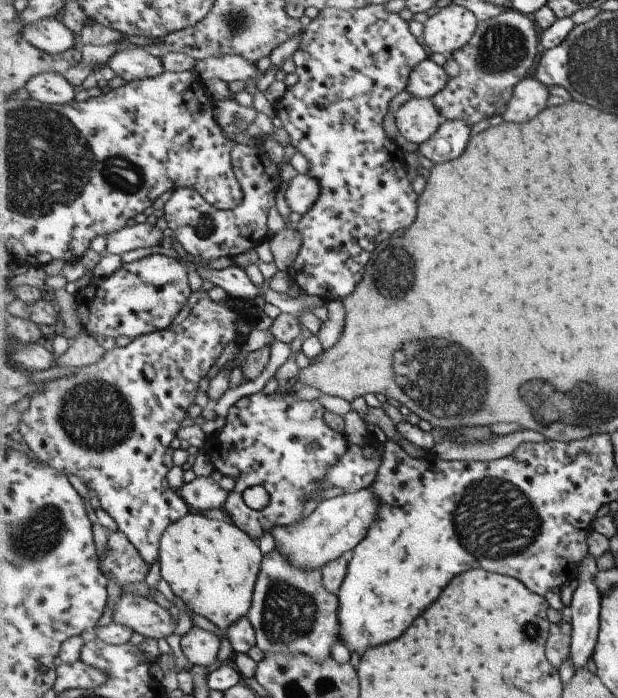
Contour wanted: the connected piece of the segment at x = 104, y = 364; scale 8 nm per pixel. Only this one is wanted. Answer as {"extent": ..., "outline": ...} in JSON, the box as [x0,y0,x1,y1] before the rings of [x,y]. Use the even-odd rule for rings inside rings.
{"extent":[15,294,253,565],"outline":[[[201,294],[192,302],[192,307],[188,317],[174,328],[135,338],[126,347],[115,347],[105,352],[98,362],[78,368],[73,377],[42,384],[42,390],[24,405],[22,421],[15,436],[18,442],[25,442],[42,462],[76,475],[94,489],[101,508],[113,518],[119,530],[132,539],[150,565],[160,562],[161,537],[174,522],[189,514],[190,506],[168,481],[168,474],[175,466],[173,448],[169,444],[175,440],[189,406],[197,398],[195,392],[199,382],[215,366],[225,346],[229,342],[236,345],[245,342],[246,338],[241,339],[238,335],[237,321],[245,319],[245,314],[253,316],[246,300],[231,297],[223,305]],[[145,364],[150,364],[155,370],[152,379],[145,376]]]}

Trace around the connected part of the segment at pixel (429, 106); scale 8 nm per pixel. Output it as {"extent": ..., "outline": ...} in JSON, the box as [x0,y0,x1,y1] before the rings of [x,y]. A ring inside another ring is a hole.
{"extent":[395,97,445,146],"outline":[[[413,97],[395,111],[395,122],[404,138],[420,146],[441,128],[445,118],[431,99]]]}

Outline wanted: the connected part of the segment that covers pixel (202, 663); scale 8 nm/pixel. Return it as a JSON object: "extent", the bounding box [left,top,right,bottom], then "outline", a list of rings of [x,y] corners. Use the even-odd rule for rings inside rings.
{"extent":[181,625,222,667],"outline":[[[193,625],[182,637],[181,648],[184,656],[196,667],[209,667],[218,660],[222,640],[212,630]]]}

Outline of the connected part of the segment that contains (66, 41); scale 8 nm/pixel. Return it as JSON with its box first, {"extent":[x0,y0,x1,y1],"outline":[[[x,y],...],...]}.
{"extent":[21,18,79,55],"outline":[[[55,18],[41,19],[21,30],[25,40],[43,52],[58,55],[73,47],[79,47],[76,34],[63,21]]]}

